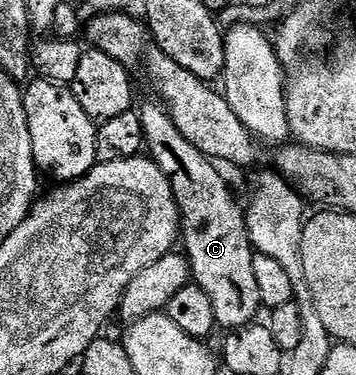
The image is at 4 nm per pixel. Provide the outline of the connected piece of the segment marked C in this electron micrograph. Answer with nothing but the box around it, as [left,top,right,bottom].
[139,102,262,333]

